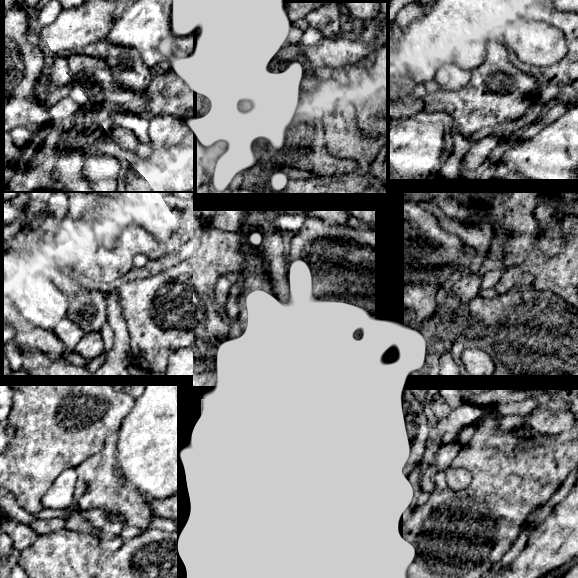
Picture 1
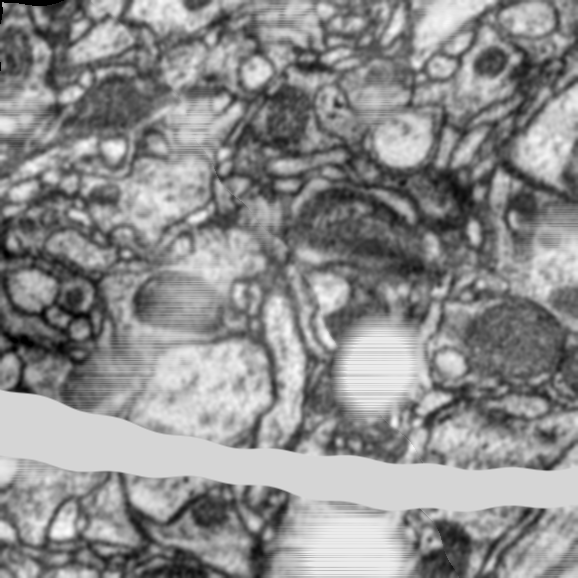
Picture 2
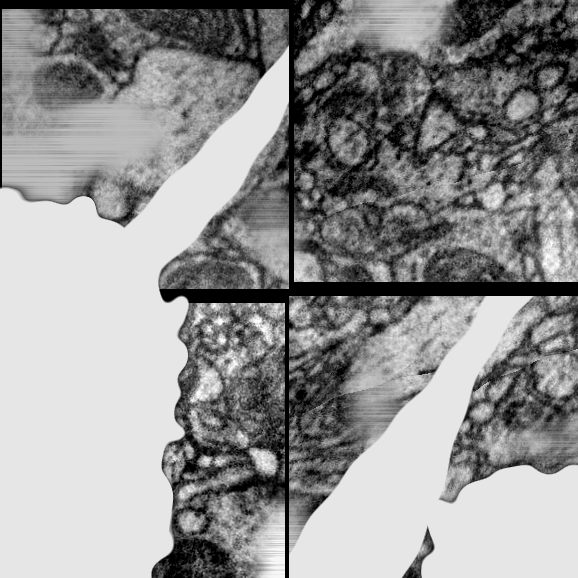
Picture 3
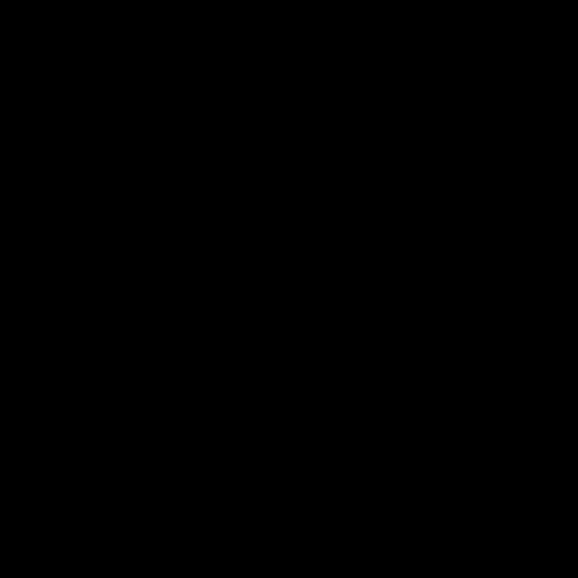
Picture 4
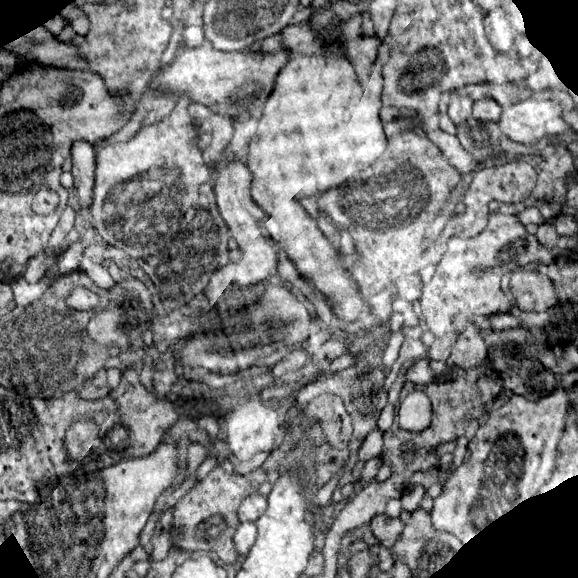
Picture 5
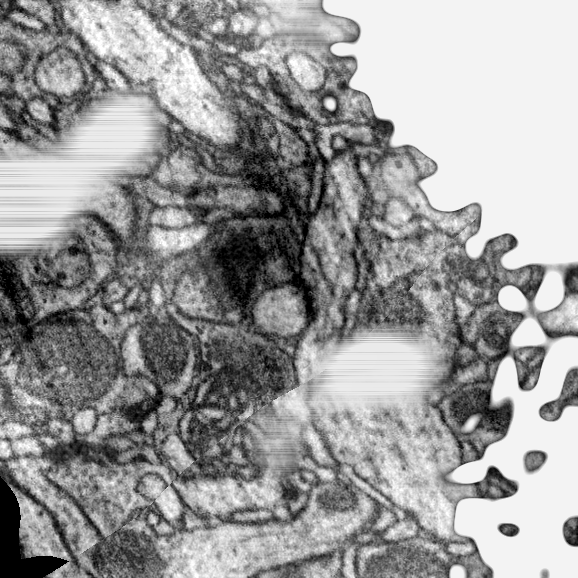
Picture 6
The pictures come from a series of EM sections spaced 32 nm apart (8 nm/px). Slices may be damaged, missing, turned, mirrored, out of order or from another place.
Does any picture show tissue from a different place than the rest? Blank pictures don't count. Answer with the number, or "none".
none

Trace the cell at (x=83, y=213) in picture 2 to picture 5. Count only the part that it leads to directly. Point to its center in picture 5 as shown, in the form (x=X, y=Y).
(x=531, y=215)

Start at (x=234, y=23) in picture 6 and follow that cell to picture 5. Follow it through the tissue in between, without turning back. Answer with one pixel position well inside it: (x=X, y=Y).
(x=386, y=530)

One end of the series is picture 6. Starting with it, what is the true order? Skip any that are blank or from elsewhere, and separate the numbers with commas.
6, 3, 5, 1, 2

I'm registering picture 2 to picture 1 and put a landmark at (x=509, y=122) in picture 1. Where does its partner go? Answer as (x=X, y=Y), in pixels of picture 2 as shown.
(x=498, y=108)

